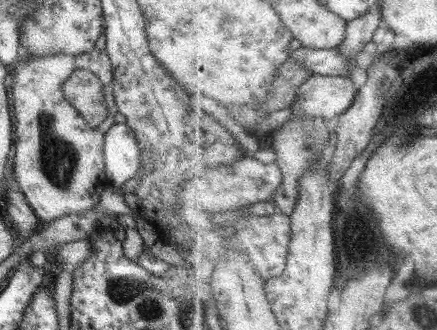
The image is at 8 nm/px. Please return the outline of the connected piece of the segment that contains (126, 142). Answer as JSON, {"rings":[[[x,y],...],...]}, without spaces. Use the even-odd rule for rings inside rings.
{"rings":[[[114,123],[104,135],[105,173],[111,185],[122,188],[126,180],[137,178],[141,168],[141,151],[130,126]]]}

